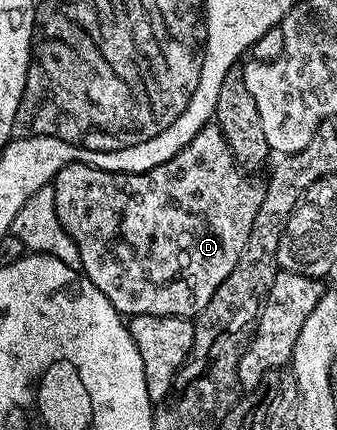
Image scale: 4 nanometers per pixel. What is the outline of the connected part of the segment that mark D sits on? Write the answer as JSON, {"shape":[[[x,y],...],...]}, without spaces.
{"shape":[[[208,124],[202,126],[197,136],[193,136],[193,140],[189,140],[189,144],[185,144],[185,148],[177,152],[177,156],[173,156],[157,168],[140,174],[114,174],[111,170],[99,170],[96,166],[90,166],[84,162],[71,162],[67,166],[62,166],[61,169],[56,170],[53,179],[57,220],[61,220],[61,228],[65,228],[65,232],[69,232],[69,236],[77,244],[77,252],[81,256],[82,273],[86,274],[93,284],[97,284],[101,292],[105,292],[109,304],[113,304],[113,308],[120,314],[124,316],[152,314],[191,320],[202,312],[205,304],[209,304],[209,300],[213,300],[213,292],[217,292],[221,280],[225,280],[225,276],[233,272],[237,260],[241,260],[241,252],[245,252],[245,244],[249,244],[251,225],[253,220],[257,220],[257,212],[261,208],[265,189],[262,181],[254,182],[251,178],[254,177],[244,173],[235,162],[233,152],[219,127],[215,124]]]}

